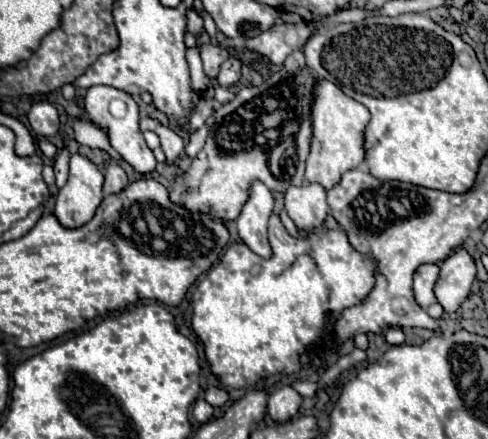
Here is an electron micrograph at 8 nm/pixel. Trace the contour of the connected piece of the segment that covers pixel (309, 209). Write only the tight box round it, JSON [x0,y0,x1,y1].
[284,184,328,232]

